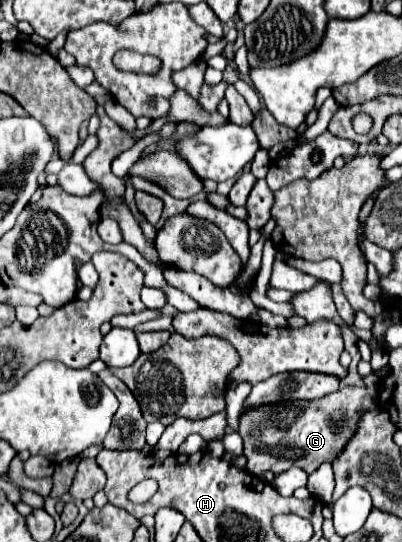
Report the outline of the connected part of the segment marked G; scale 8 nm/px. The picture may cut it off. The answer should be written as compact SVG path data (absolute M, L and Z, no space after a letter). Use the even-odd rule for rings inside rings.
M359 386L339 388L335 394L327 394L319 400L297 400L247 408L239 418L237 432L243 438L243 454L247 456L249 474L259 476L265 470L283 474L293 466L305 470L307 474L313 474L323 462L333 462L333 458L337 458L337 452L341 454L345 442L353 438L361 416L375 408L379 408L377 390Z

